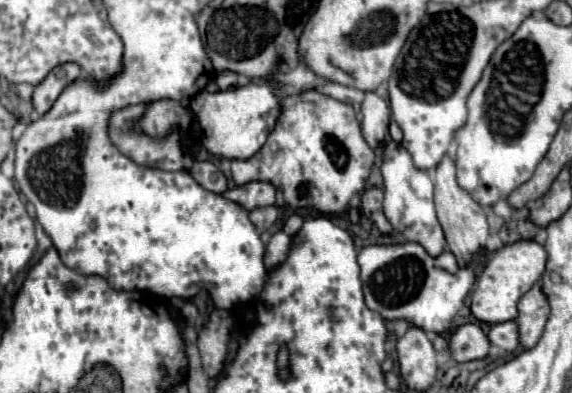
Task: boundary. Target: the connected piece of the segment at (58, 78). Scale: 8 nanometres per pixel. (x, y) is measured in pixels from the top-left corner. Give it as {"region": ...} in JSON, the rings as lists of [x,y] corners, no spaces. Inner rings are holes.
{"region":[[[61,64],[57,68],[53,68],[47,78],[35,86],[33,92],[33,108],[39,114],[45,114],[53,102],[59,98],[59,94],[65,90],[65,86],[69,86],[71,82],[81,78],[81,68],[77,64]]]}

